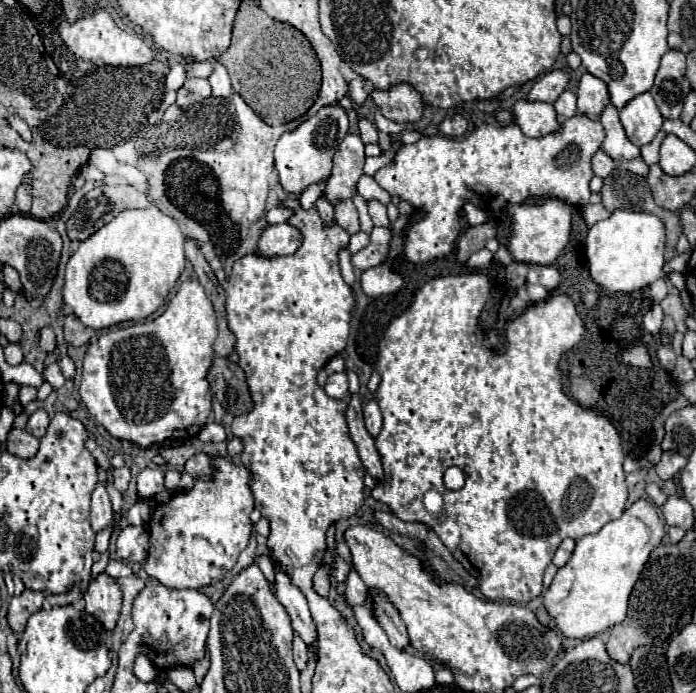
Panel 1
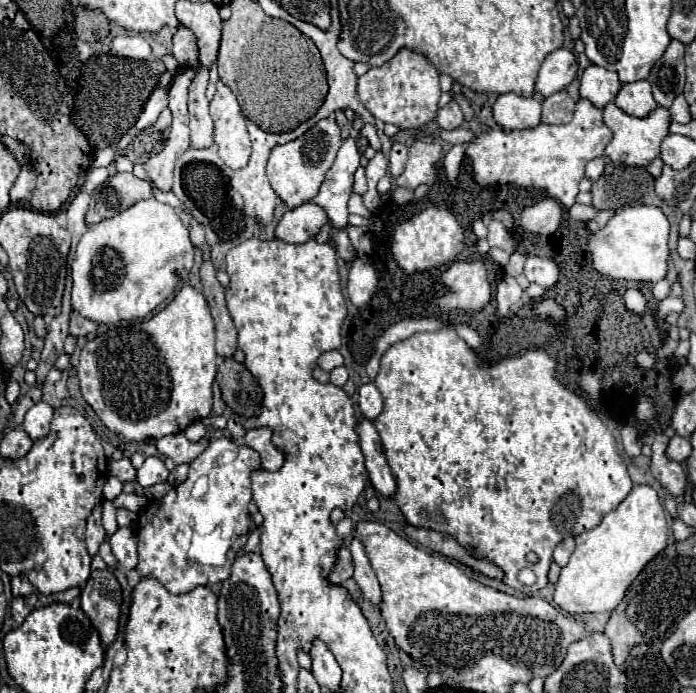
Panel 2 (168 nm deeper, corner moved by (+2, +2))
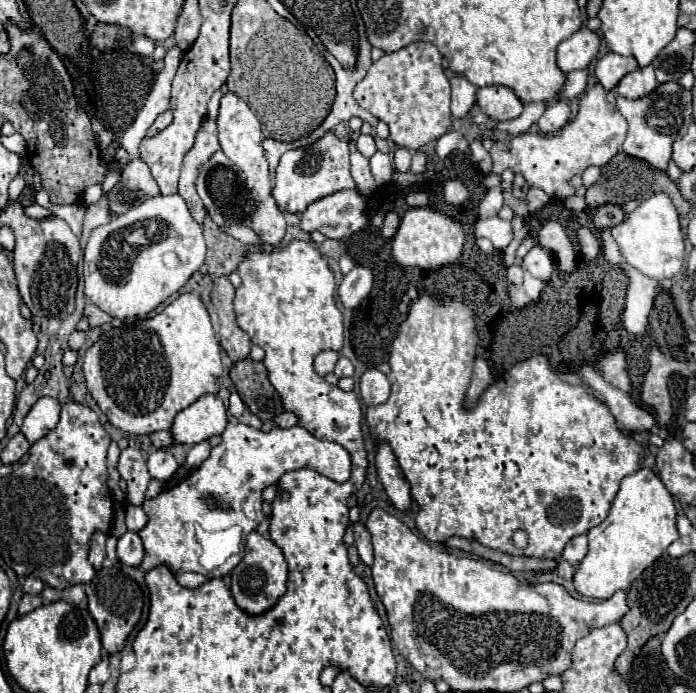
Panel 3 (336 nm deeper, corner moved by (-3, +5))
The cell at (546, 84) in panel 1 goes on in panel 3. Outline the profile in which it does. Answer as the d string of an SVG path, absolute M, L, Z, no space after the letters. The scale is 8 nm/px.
M586 27L576 31L570 39L562 41L558 45L556 53L556 63L564 73L576 71L576 69L586 69L592 59L596 59L600 47L600 37Z

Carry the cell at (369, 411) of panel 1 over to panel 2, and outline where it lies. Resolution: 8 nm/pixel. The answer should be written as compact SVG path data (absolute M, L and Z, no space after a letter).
M367 382L359 388L359 410L369 420L375 420L381 414L383 396L381 396L381 392L377 390L377 386L373 382Z

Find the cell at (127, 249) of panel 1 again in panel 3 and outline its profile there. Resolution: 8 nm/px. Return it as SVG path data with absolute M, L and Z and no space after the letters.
M178 193L166 197L156 195L132 207L128 213L112 217L106 225L90 233L88 245L84 249L84 295L110 317L146 317L186 285L186 281L204 263L204 255L206 245L202 227L192 219L184 199Z

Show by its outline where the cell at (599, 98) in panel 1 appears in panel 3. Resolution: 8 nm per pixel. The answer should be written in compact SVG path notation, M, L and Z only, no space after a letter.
M606 53L602 59L598 59L598 63L594 67L594 75L606 91L612 91L624 75L628 75L636 69L638 69L636 59L622 57L616 53Z

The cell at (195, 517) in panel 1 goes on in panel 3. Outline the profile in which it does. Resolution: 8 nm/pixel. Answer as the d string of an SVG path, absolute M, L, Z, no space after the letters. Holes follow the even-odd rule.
M228 423L222 431L222 443L212 447L210 457L198 469L178 485L164 489L158 497L142 503L148 523L138 531L146 551L140 569L146 573L166 565L182 587L198 587L206 579L228 575L244 557L248 533L252 533L264 519L260 501L262 489L274 485L286 471L302 467L314 469L338 483L350 479L350 455L338 443L316 439L302 427L274 427L262 431L242 423ZM232 525L242 527L240 549L222 549L222 545L212 545L212 541L210 545L202 545L202 533L212 539Z

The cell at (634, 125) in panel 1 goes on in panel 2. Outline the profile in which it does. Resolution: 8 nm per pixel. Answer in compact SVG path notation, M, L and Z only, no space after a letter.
M647 80L623 84L617 98L615 98L615 104L623 112L627 112L631 116L637 116L637 118L647 116L651 110L657 108L657 102L651 96L651 86L649 86Z

